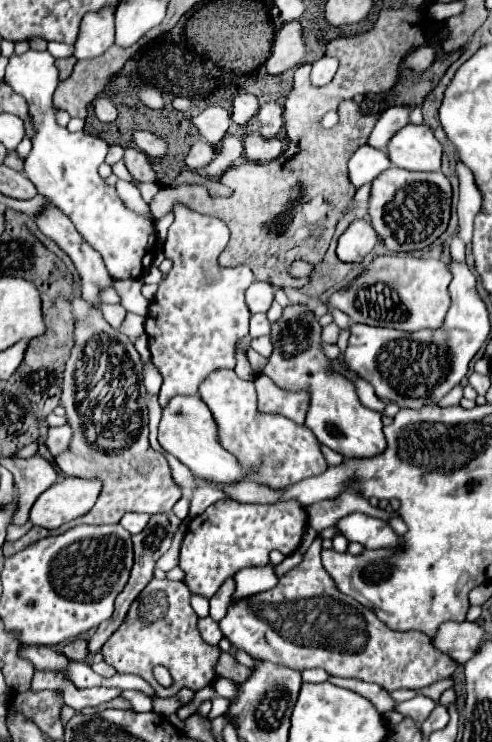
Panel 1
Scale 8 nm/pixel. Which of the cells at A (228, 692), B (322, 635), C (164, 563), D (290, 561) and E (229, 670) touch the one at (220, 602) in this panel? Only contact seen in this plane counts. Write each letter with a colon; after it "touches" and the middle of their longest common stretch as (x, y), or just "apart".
A: apart
B: touches (226, 610)
C: apart
D: apart
E: apart

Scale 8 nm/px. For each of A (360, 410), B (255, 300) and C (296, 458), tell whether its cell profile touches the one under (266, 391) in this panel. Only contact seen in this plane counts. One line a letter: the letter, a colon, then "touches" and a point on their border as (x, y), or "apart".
A: touches (290, 392)
B: apart
C: touches (273, 412)

